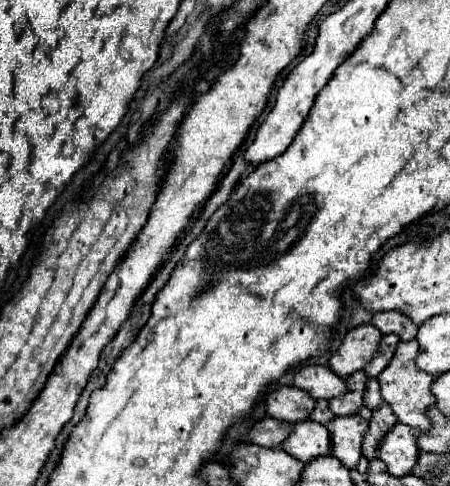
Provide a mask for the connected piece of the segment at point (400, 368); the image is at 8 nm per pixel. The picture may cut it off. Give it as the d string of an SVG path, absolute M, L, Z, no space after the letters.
M416 340L398 342L394 358L382 370L382 374L378 374L378 384L380 384L380 394L382 394L384 402L390 404L390 408L394 410L398 420L402 424L418 428L422 432L422 430L426 430L426 426L430 426L430 422L426 422L426 408L430 404L434 404L434 396L430 392L434 378L416 368L416 354L418 354L418 342Z

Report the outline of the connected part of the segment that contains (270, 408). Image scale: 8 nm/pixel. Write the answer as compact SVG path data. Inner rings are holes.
M278 386L276 390L270 390L264 402L268 416L290 424L306 420L314 408L314 400L294 386Z

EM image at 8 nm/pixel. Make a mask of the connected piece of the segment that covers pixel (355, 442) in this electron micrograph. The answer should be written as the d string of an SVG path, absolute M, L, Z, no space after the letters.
M358 414L354 416L336 416L328 424L332 436L332 454L346 466L356 468L362 454L362 434L366 432L366 420Z

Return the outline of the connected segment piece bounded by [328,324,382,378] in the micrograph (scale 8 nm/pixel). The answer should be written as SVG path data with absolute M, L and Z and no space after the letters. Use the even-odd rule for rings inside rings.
M360 324L352 328L344 336L340 348L332 354L328 366L342 378L362 370L376 354L380 338L382 334L372 324Z

